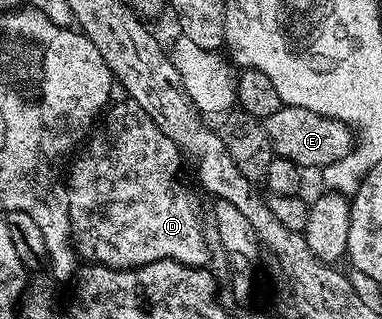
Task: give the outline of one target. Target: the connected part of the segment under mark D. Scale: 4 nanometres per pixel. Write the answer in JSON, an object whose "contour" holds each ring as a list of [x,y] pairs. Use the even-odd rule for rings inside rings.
{"contour":[[[122,102],[115,108],[112,106],[102,116],[93,134],[70,160],[71,172],[66,172],[65,182],[73,246],[84,260],[116,269],[138,267],[141,263],[152,263],[158,259],[172,259],[190,267],[203,267],[209,259],[207,240],[203,237],[199,215],[191,204],[191,195],[179,180],[179,167],[175,164],[176,145],[165,137],[165,133],[161,133],[161,129],[157,129],[141,105]]]}

